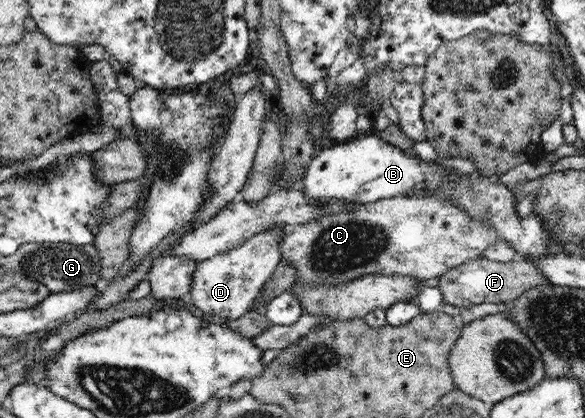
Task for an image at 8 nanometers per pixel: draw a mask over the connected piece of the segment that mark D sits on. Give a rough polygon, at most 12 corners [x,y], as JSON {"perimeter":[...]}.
{"perimeter":[[268,229],[196,262],[204,313],[238,319],[282,259]]}

